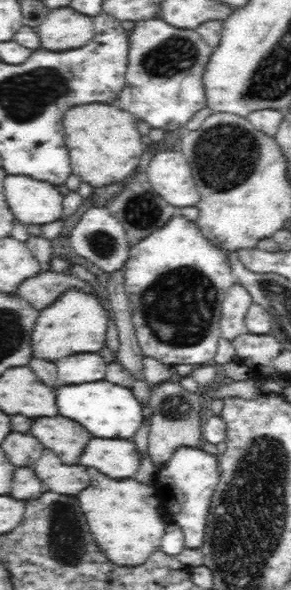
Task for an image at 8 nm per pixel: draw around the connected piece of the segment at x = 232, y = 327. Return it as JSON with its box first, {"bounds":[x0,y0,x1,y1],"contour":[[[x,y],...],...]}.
{"bounds":[220,282,253,340],"contour":[[[235,282],[230,289],[227,289],[222,301],[220,319],[220,332],[223,339],[237,340],[239,336],[248,332],[244,321],[253,302],[251,295],[239,282]]]}

